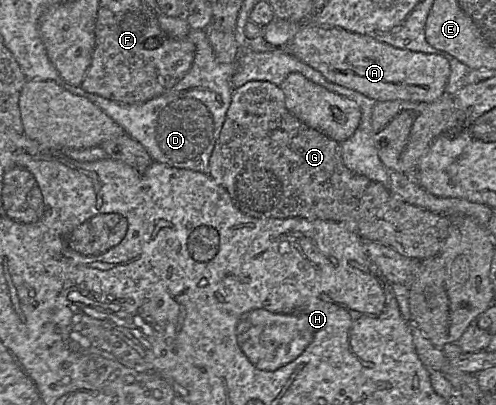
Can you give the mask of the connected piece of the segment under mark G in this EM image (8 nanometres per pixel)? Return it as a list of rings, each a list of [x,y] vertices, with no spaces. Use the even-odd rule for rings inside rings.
[[[248,81],[244,85],[233,90],[230,106],[226,112],[220,134],[209,158],[208,174],[227,190],[237,208],[248,216],[254,218],[279,219],[298,217],[310,220],[320,219],[350,223],[350,225],[353,225],[359,236],[366,242],[377,242],[386,245],[400,254],[415,260],[424,260],[437,255],[442,249],[449,233],[450,217],[406,203],[401,198],[395,196],[389,188],[382,183],[349,170],[342,161],[339,142],[332,140],[318,130],[309,127],[295,117],[287,109],[285,97],[280,87],[269,81]]]

